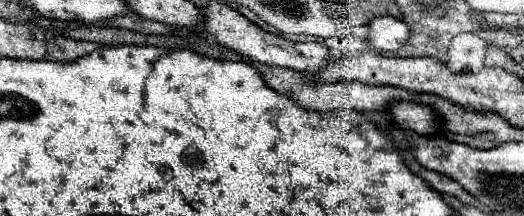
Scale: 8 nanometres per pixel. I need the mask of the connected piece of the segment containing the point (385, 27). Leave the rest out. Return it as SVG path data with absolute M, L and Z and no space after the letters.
M394 16L374 18L368 26L368 42L378 52L398 52L410 40L410 26Z

